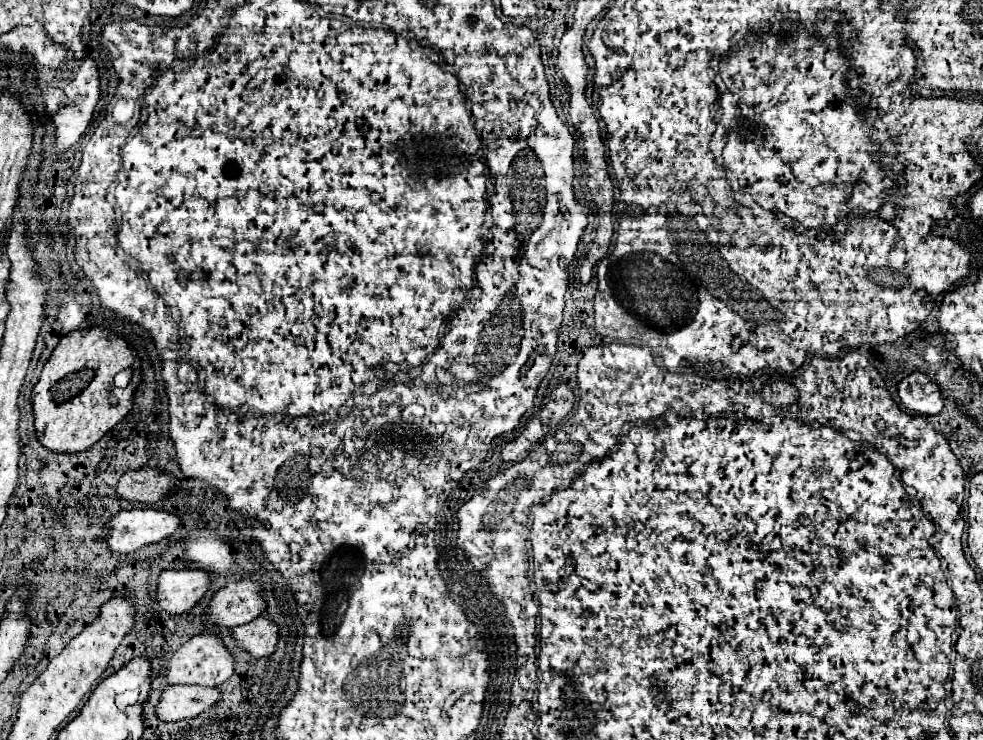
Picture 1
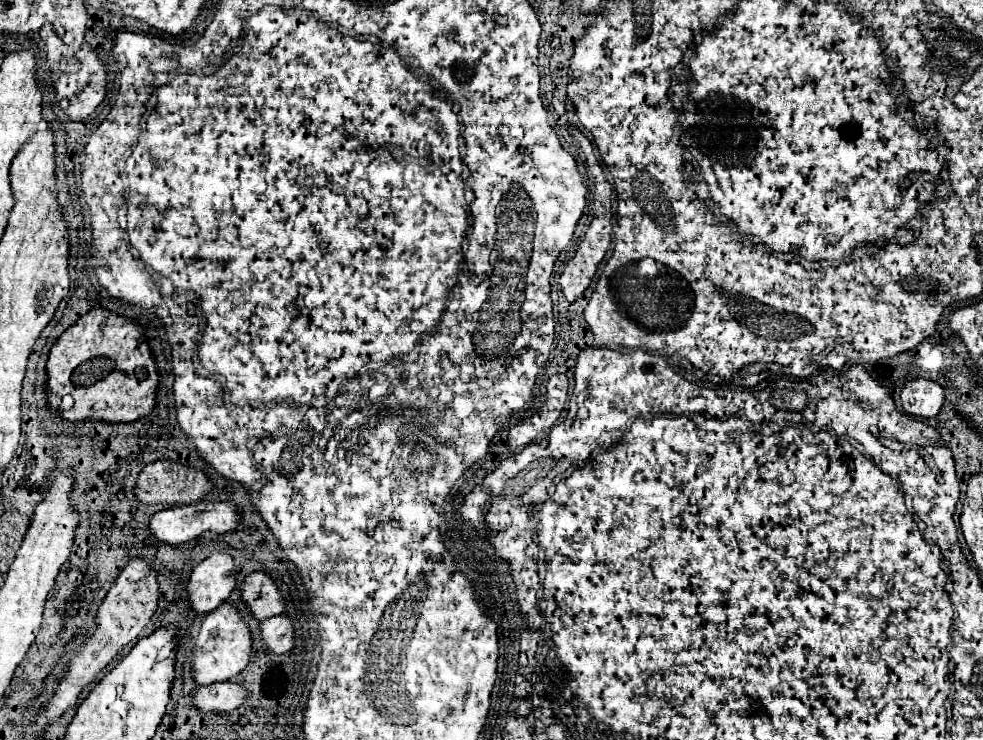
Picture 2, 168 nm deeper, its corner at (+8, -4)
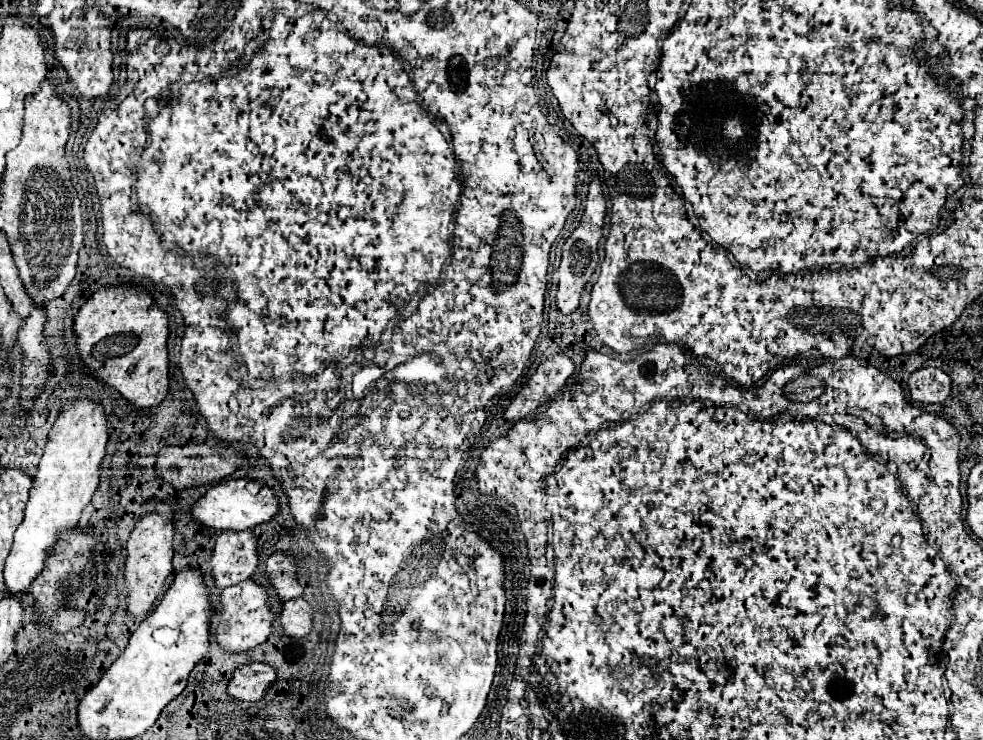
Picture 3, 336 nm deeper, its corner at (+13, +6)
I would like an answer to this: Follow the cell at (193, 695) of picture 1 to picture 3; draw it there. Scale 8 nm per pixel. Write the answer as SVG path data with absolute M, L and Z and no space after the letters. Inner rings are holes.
M250 663L238 667L228 681L228 695L240 701L258 701L266 689L276 681L276 669L264 663Z

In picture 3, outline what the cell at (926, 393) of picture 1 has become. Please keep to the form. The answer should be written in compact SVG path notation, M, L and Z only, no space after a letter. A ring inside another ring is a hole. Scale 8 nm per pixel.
M924 367L910 375L908 389L914 403L940 403L950 393L950 377L936 367Z

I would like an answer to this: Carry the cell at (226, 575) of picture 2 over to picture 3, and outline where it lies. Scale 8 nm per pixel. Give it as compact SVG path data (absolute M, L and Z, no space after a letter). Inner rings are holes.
M224 531L210 557L214 587L222 591L248 579L256 571L256 561L256 541L250 531Z

